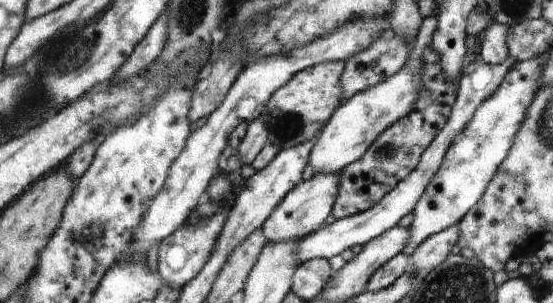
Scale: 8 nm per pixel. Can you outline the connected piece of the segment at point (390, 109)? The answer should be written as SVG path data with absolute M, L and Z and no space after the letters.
M430 16L422 20L417 36L415 36L414 49L406 66L397 74L387 77L371 88L348 98L330 116L329 122L323 126L316 138L315 146L309 157L309 164L315 174L340 173L351 163L362 158L370 148L370 144L386 130L387 127L402 119L413 111L418 100L418 90L421 88L420 70L422 69L422 52L431 46L434 32L438 28L438 17Z

